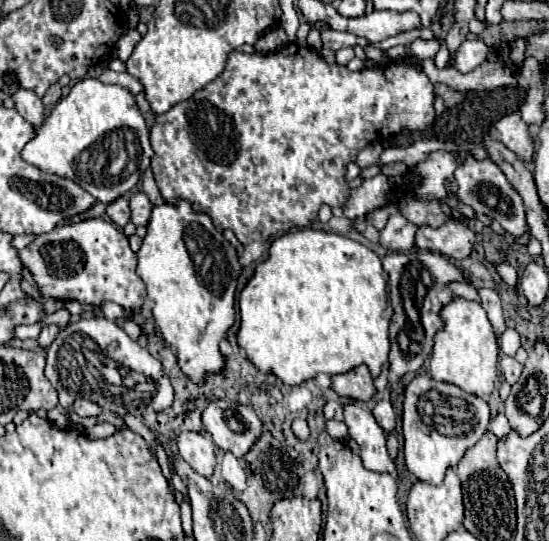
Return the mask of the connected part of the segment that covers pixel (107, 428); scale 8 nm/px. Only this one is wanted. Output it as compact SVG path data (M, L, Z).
M98 423L90 429L86 429L86 435L90 439L104 439L104 437L110 437L114 431L116 431L116 427L112 423Z

